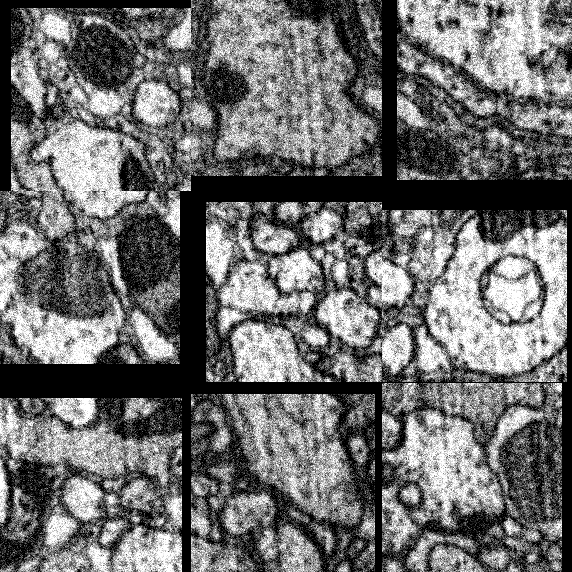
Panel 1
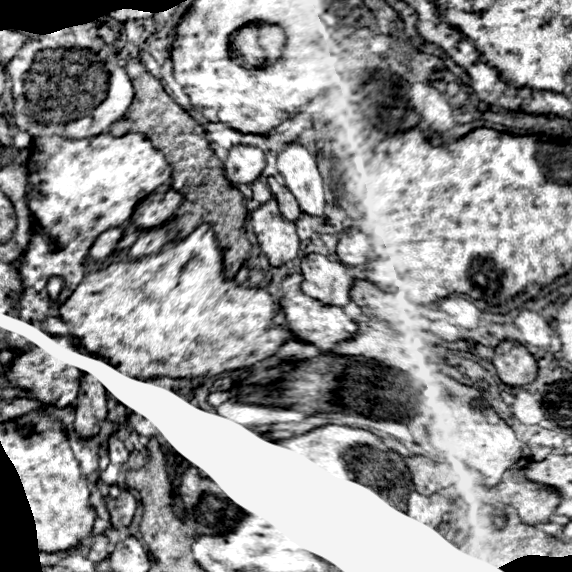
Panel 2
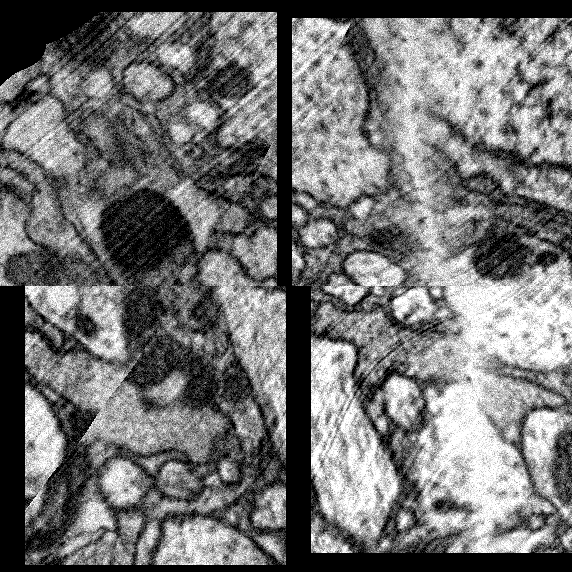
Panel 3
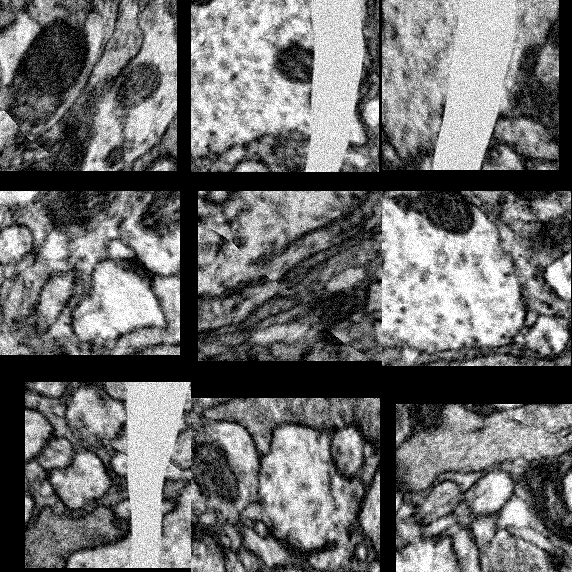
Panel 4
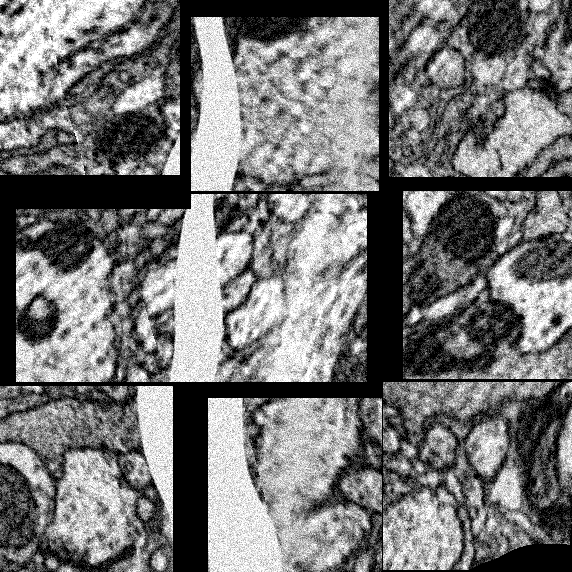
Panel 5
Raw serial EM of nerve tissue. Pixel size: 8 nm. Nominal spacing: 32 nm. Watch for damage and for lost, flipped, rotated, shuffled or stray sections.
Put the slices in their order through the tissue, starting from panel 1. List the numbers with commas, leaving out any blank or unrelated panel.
1, 2, 5, 3, 4

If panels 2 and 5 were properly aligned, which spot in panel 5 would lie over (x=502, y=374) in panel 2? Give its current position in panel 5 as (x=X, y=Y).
(x=455, y=83)

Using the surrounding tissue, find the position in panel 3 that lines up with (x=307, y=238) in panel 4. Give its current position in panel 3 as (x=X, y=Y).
(x=446, y=127)

